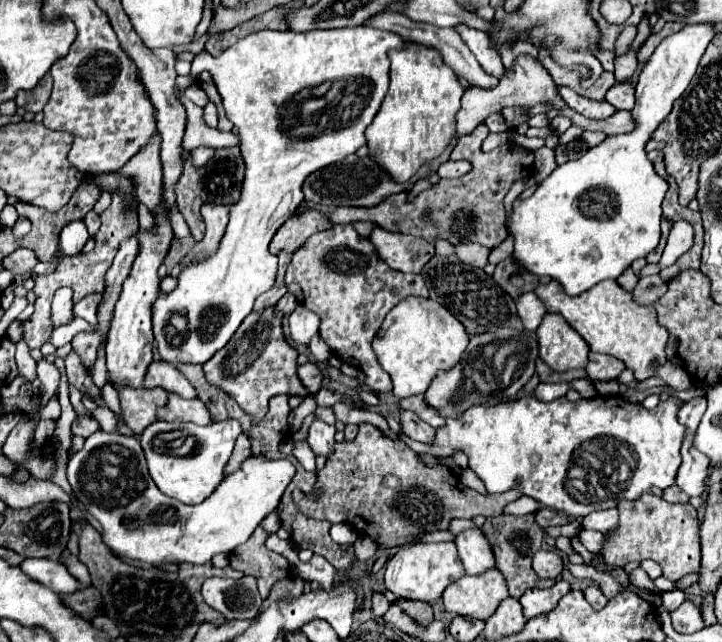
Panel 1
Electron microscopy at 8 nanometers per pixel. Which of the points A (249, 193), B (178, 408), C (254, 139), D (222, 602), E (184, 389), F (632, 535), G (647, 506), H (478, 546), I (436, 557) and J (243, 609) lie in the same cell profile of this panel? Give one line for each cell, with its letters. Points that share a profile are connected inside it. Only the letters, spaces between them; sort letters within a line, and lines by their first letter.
A C
B
D J
E
F G
H
I

